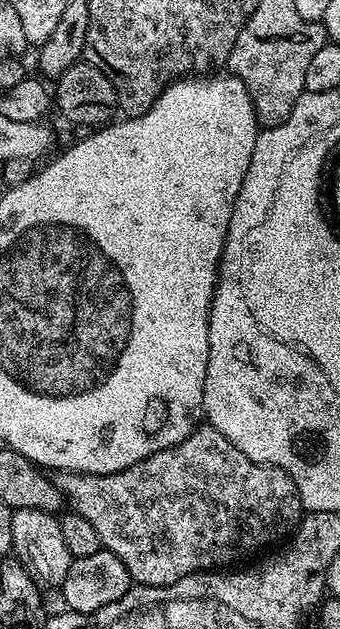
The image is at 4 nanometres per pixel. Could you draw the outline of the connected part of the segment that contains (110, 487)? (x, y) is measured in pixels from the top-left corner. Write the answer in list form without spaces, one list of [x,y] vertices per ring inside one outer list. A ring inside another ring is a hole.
[[[197,426],[176,447],[158,450],[156,454],[150,454],[142,462],[138,462],[134,466],[126,466],[126,470],[118,470],[114,474],[86,474],[85,472],[63,472],[60,470],[55,473],[54,483],[56,489],[60,491],[61,497],[66,501],[67,507],[71,511],[82,514],[82,518],[87,518],[93,524],[94,530],[98,530],[101,545],[118,557],[122,566],[126,566],[128,575],[137,585],[145,588],[161,588],[167,584],[178,582],[195,572],[224,570],[229,566],[239,565],[244,562],[239,562],[239,560],[254,555],[259,548],[264,548],[267,544],[276,544],[280,539],[283,541],[285,538],[291,537],[306,515],[304,503],[300,501],[300,495],[290,478],[290,474],[286,474],[281,468],[276,468],[272,464],[259,464],[246,458],[246,454],[242,454],[242,450],[238,450],[238,446],[234,446],[234,442],[230,442],[225,436],[218,434],[218,430],[214,430],[210,426]]]

